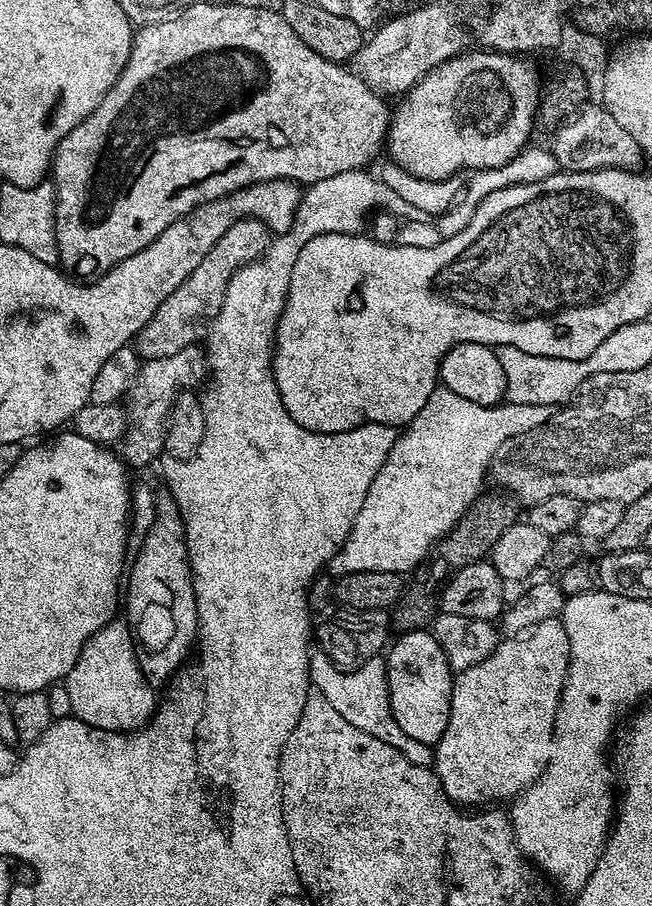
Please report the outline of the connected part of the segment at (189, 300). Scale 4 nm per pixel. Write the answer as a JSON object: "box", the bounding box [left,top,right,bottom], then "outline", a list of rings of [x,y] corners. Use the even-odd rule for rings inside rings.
{"box":[134,220,270,360],"outline":[[[236,220],[222,238],[198,262],[194,274],[158,306],[158,310],[150,322],[134,341],[134,347],[144,360],[153,358],[170,358],[170,354],[178,354],[178,350],[199,345],[208,335],[213,318],[222,310],[222,298],[226,294],[226,286],[230,278],[242,266],[251,260],[263,256],[270,243],[270,233],[260,220]]]}

